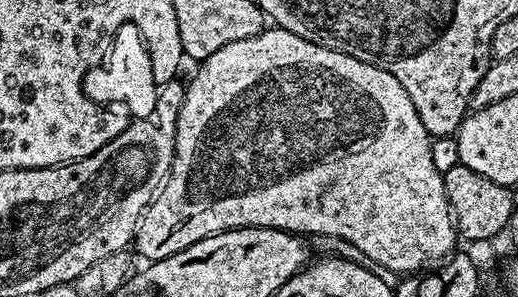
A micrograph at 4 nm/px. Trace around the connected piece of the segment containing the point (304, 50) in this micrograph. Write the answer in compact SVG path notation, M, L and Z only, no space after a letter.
M265 28L260 34L234 40L218 48L218 52L197 65L191 78L192 83L187 83L184 103L180 106L172 171L168 173L168 179L164 181L164 187L156 199L148 205L136 224L134 247L144 260L157 262L190 248L190 244L198 240L212 234L221 234L224 230L237 230L239 226L270 226L273 230L295 232L300 236L330 234L349 242L354 249L361 250L369 258L369 263L377 262L372 264L385 266L393 270L396 276L419 271L423 262L431 258L444 260L453 253L452 245L458 242L458 231L452 220L452 209L446 200L444 176L438 172L438 168L434 168L432 138L426 132L422 120L418 120L418 112L414 112L414 104L410 104L406 88L402 88L402 84L398 84L390 72L381 66L358 60L346 52L333 50L330 46L319 46L289 30Z

